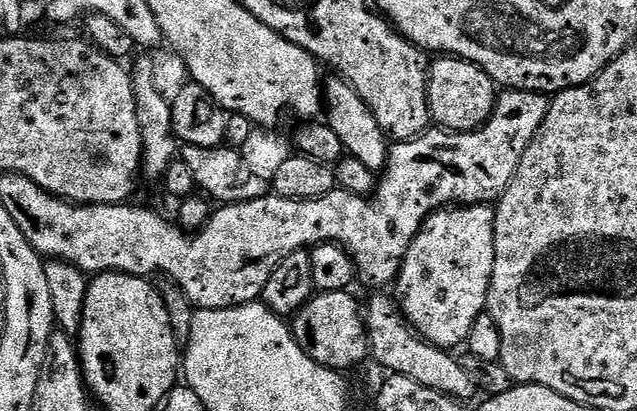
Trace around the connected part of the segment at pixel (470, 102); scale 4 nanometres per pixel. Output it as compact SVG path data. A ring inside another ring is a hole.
M443 54L430 61L427 70L427 101L431 107L431 119L440 129L474 132L491 119L496 99L497 85L489 78L489 74L485 74L485 70L470 60Z

